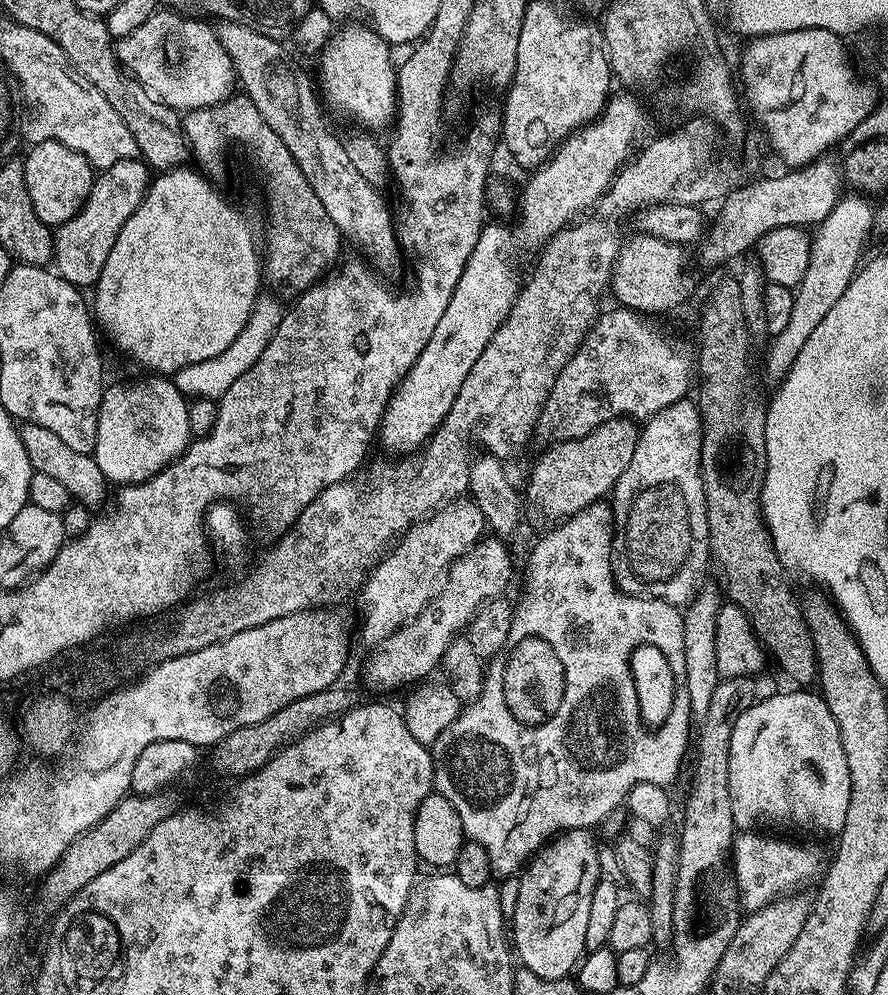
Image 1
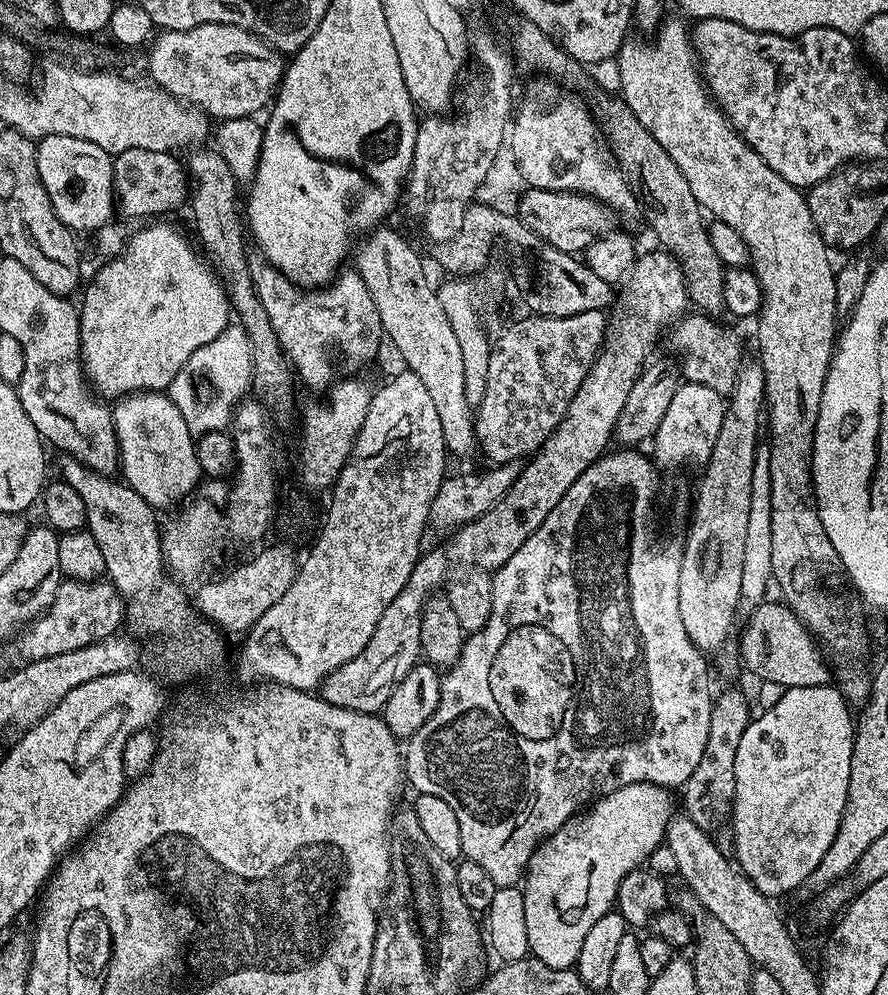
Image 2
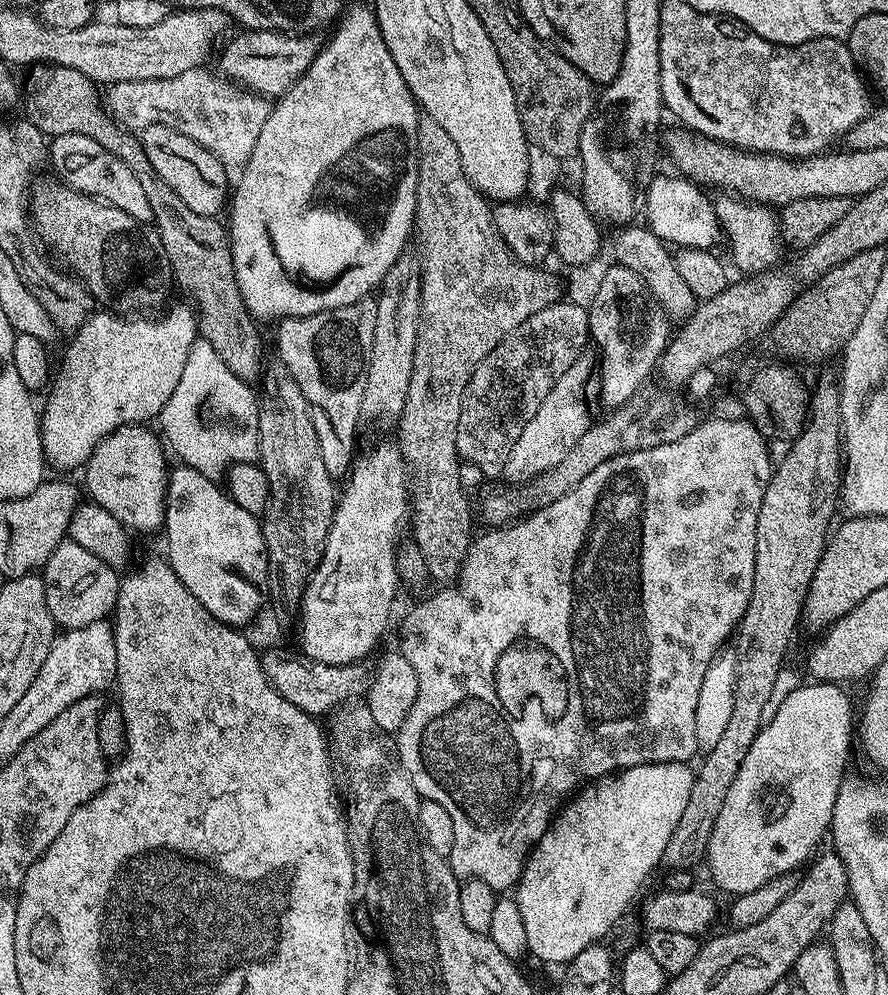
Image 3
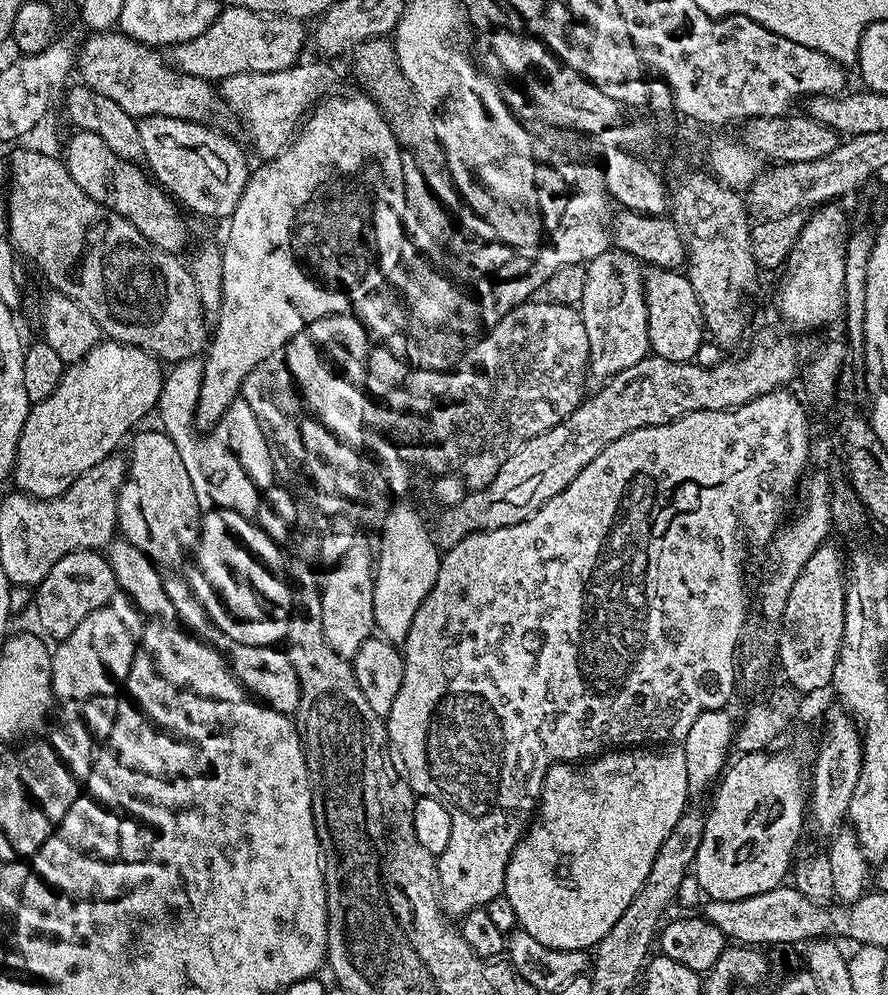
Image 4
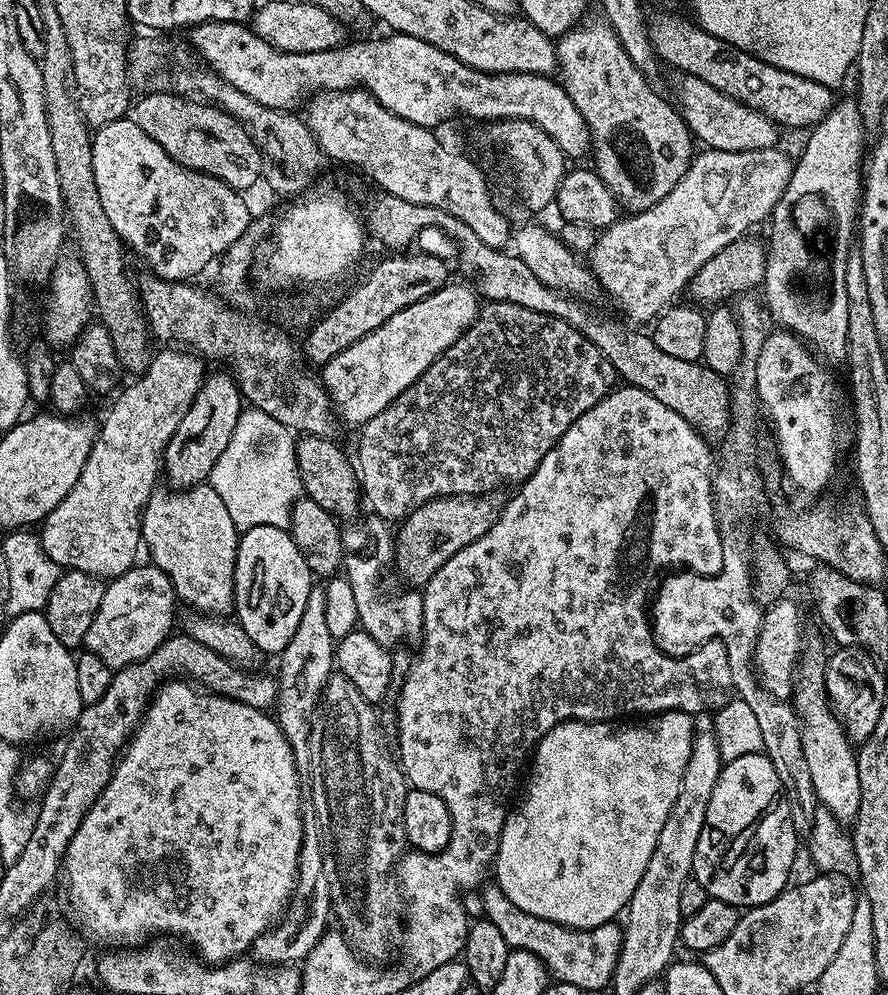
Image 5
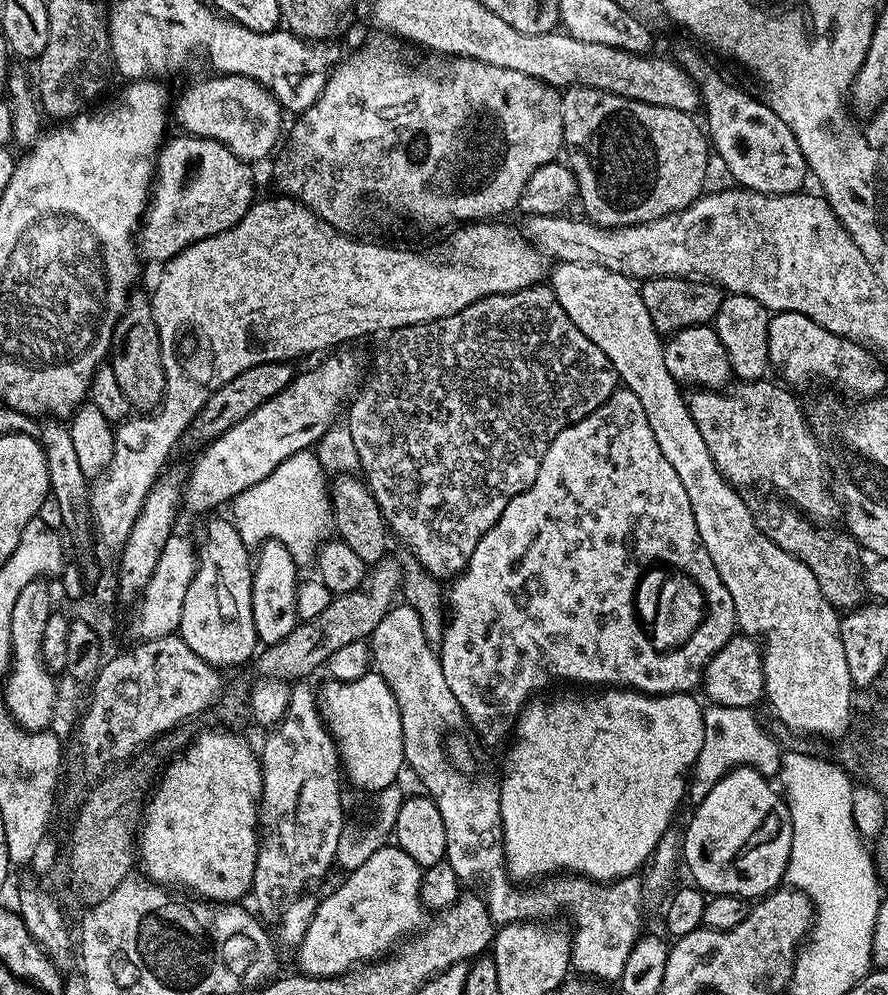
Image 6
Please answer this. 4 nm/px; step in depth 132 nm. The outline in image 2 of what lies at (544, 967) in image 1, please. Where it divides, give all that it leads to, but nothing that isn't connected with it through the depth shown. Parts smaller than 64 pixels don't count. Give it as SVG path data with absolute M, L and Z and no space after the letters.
M631 784L630 786L622 786L618 790L607 792L605 796L599 797L591 806L577 812L561 828L554 830L554 834L550 834L540 843L530 858L528 870L524 873L524 879L522 881L525 898L526 929L527 937L529 938L529 953L531 955L542 962L546 962L546 966L571 968L575 965L578 958L578 950L582 950L582 942L586 939L586 934L593 928L594 922L598 922L598 918L602 918L602 914L613 911L619 884L631 871L643 865L655 848L665 843L668 834L668 824L672 821L674 815L672 796L673 793L669 789L663 788L658 784Z

